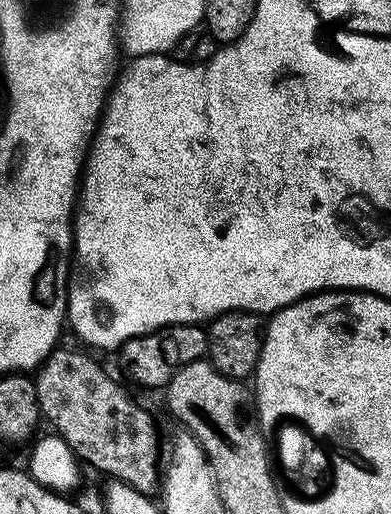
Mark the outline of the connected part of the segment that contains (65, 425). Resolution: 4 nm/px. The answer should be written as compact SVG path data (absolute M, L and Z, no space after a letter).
M60 346L34 372L37 401L44 420L52 423L54 434L60 435L75 454L76 459L104 471L104 476L133 485L139 491L151 493L161 483L161 451L159 455L159 427L155 419L94 359L86 350L70 351Z

